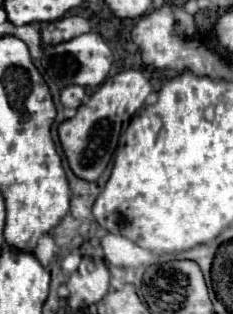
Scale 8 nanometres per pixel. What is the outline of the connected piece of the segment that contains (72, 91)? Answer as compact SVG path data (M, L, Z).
M67 86L61 90L61 104L65 108L79 108L85 98L85 90L81 86Z

